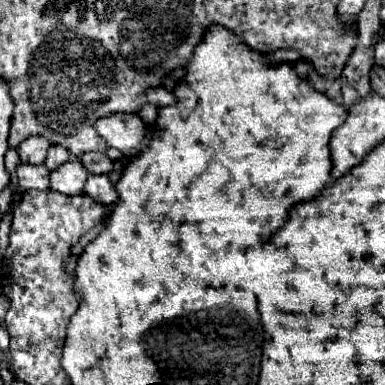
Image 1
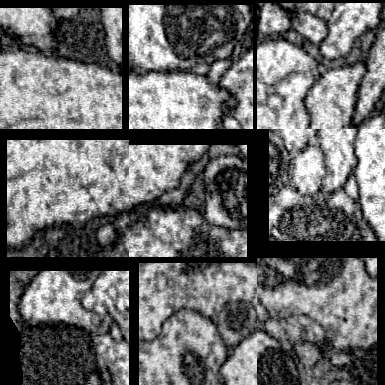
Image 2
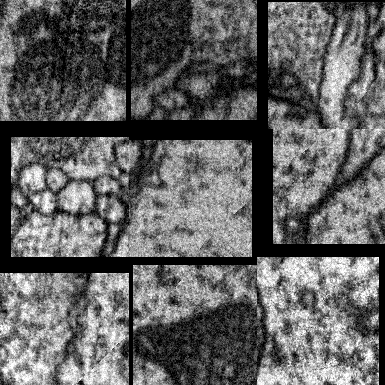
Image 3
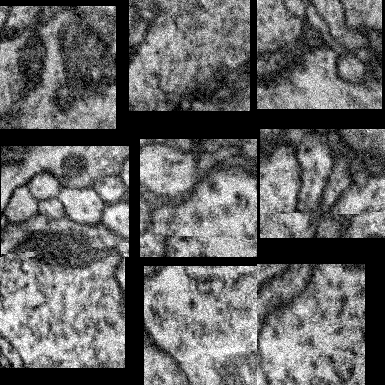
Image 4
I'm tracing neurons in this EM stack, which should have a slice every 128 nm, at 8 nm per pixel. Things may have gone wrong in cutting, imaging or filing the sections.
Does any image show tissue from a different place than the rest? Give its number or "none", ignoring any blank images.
2

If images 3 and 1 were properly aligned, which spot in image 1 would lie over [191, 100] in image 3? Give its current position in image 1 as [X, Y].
[198, 98]

